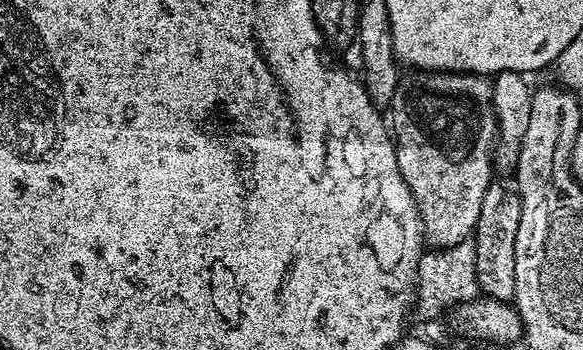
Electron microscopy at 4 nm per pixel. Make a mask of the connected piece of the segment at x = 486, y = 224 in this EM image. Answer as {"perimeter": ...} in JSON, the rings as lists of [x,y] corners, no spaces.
{"perimeter":[[[499,181],[489,184],[472,240],[477,249],[476,269],[480,290],[485,296],[499,301],[511,302],[516,296],[514,244],[517,243],[520,218],[521,199],[515,188],[506,187]]]}

